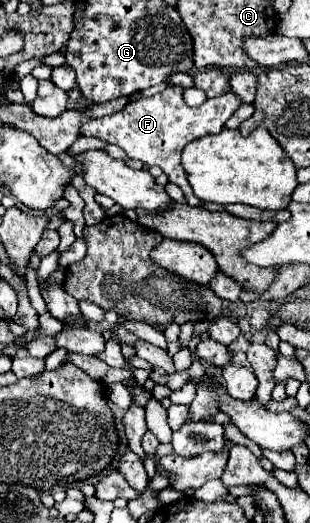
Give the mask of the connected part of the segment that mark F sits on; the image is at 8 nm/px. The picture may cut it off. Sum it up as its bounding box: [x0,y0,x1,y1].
[82,89,242,207]

